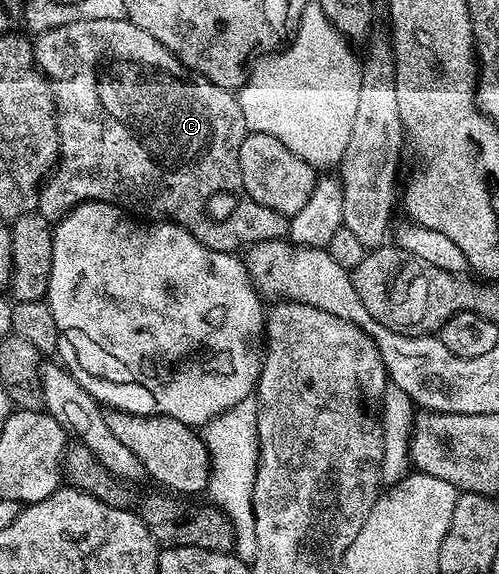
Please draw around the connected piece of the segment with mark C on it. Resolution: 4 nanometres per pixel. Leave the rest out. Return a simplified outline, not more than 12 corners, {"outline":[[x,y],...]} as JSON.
{"outline":[[153,34],[34,37],[59,159],[37,211],[106,200],[235,254],[249,198],[238,95]]}

